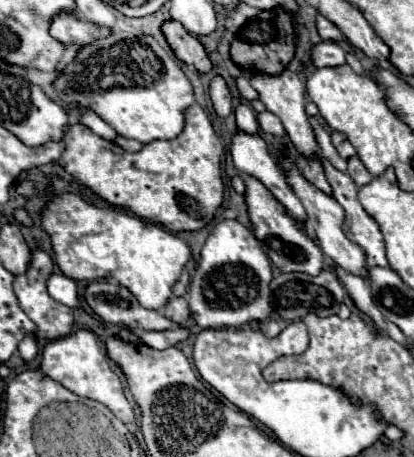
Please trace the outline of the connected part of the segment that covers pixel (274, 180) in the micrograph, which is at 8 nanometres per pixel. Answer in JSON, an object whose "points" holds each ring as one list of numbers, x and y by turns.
{"points":[[237,130,233,136,233,142,231,142,231,154,233,154,235,168,239,172,247,172,247,174,255,176,257,180,261,180,273,192,273,196,301,224,305,224,305,220,307,220,305,208,301,206,299,198,293,194,291,186,285,182,285,176,277,168,277,162,269,154,269,148,259,134,249,136,249,134]]}

